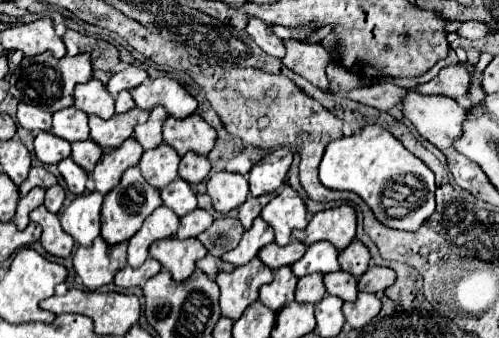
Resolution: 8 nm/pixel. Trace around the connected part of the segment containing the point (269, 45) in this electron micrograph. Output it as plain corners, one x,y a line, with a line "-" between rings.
251,17
249,23
247,23
247,27
245,27
245,31
255,39
255,43
257,43
265,53
269,53
269,55
273,55
273,57
277,57
277,59
283,59
285,47
283,47
283,43
281,43
281,39
273,33
271,25
267,25
265,21
261,21
261,19
257,19
257,17

